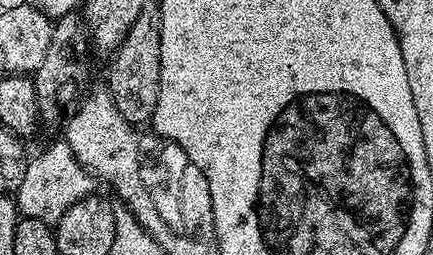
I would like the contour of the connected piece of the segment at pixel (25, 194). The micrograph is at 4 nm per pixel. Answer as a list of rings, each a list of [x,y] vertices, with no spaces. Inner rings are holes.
[[[58,139],[47,147],[43,153],[38,153],[29,158],[26,162],[24,179],[16,191],[18,211],[22,217],[40,219],[51,227],[57,225],[60,215],[72,207],[80,199],[91,196],[95,192],[95,178],[90,170],[85,169],[72,155],[68,143],[64,139]]]

